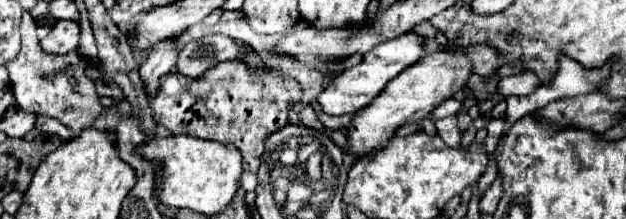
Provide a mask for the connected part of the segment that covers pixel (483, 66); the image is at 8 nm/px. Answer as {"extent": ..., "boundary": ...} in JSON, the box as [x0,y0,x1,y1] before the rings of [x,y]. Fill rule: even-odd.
{"extent":[468,45,500,77],"boundary":[[[470,45],[468,53],[472,59],[472,71],[482,77],[492,75],[492,71],[496,71],[496,63],[500,63],[500,55],[496,55],[488,45]]]}

